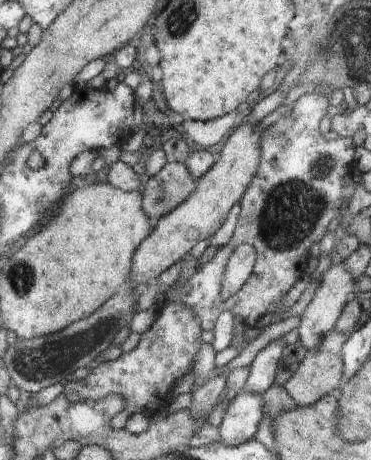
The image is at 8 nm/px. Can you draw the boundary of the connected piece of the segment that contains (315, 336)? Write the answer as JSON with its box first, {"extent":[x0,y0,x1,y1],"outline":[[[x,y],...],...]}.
{"extent":[298,261,355,350],"outline":[[[344,261],[332,265],[324,273],[311,301],[309,301],[309,304],[305,307],[303,315],[300,316],[300,323],[298,326],[299,341],[306,350],[318,346],[318,343],[333,331],[336,319],[346,306],[349,295],[354,292],[354,283],[355,279]]]}

